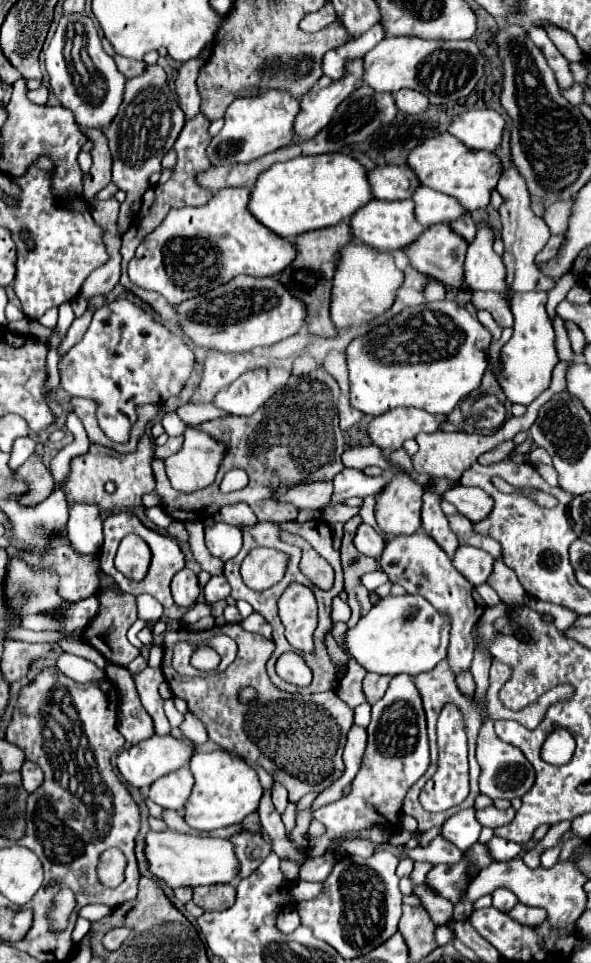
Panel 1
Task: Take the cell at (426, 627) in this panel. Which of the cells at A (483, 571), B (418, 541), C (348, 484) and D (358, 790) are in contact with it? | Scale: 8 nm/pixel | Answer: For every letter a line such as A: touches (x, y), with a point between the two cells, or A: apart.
A: apart
B: touches (439, 614)
C: apart
D: touches (403, 673)

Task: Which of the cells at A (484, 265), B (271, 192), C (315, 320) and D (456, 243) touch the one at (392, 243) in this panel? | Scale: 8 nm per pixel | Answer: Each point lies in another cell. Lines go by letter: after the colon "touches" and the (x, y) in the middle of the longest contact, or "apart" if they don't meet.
A: apart
B: touches (359, 208)
C: touches (350, 231)
D: touches (413, 240)

